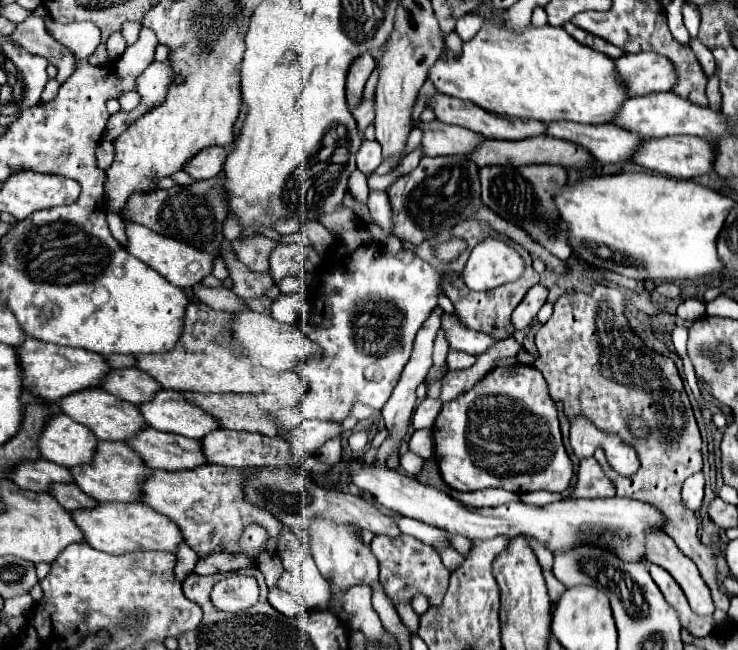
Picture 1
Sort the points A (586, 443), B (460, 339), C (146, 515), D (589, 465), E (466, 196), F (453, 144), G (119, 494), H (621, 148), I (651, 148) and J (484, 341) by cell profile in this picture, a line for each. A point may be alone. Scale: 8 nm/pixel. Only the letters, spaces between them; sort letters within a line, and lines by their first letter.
A
B J
C
D
E
F
G
H
I

